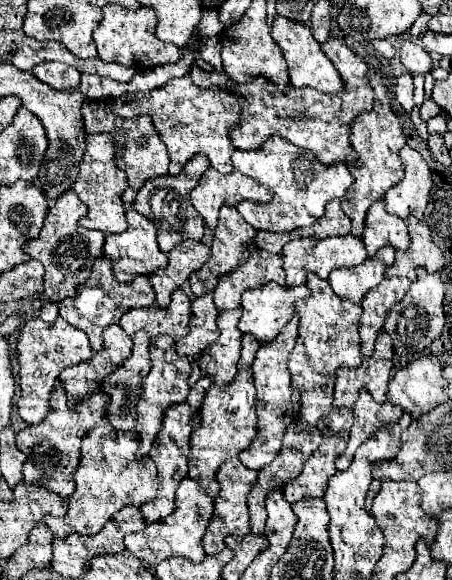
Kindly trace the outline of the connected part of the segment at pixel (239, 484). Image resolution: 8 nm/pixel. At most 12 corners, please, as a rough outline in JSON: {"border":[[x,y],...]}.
{"border":[[227,460],[219,498],[203,536],[207,556],[227,536],[249,534],[247,494],[257,472]]}

